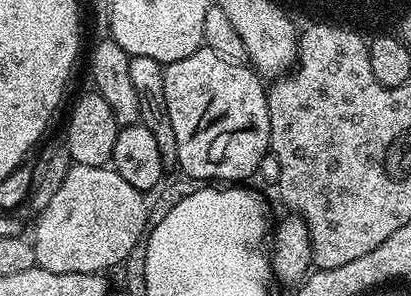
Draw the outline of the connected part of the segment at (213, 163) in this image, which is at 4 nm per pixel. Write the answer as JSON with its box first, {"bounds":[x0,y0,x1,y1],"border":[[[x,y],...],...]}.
{"bounds":[164,46,270,181],"border":[[[201,46],[200,50],[190,53],[190,57],[182,57],[182,61],[174,61],[164,68],[164,88],[166,89],[166,109],[170,113],[170,125],[174,125],[174,141],[176,142],[176,161],[179,170],[184,170],[192,179],[206,179],[202,181],[218,181],[214,179],[226,179],[222,181],[246,181],[260,167],[264,155],[269,154],[270,148],[270,113],[268,112],[268,92],[261,76],[257,75],[251,66],[244,63],[231,63],[210,48]]]}

